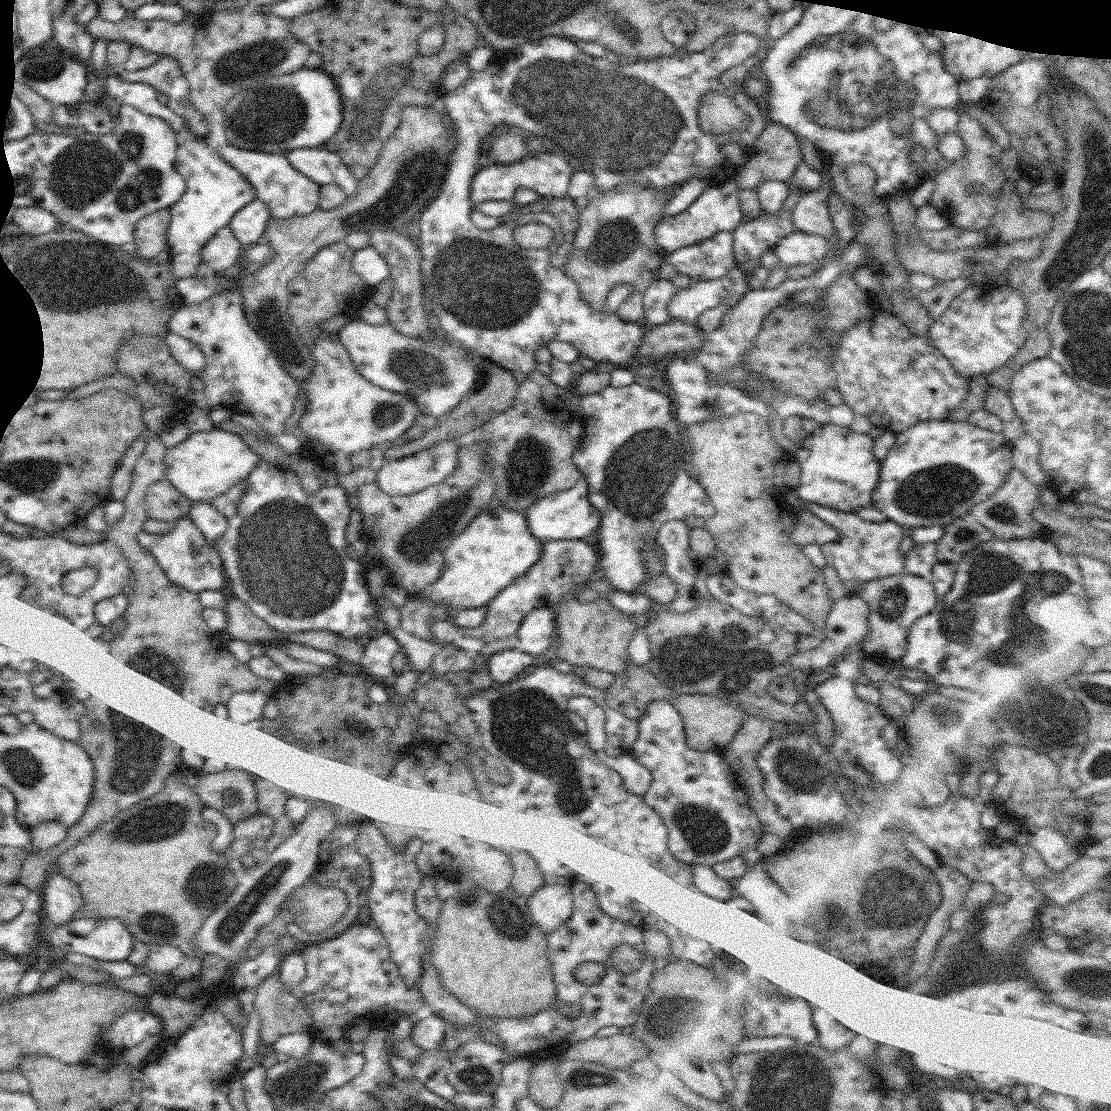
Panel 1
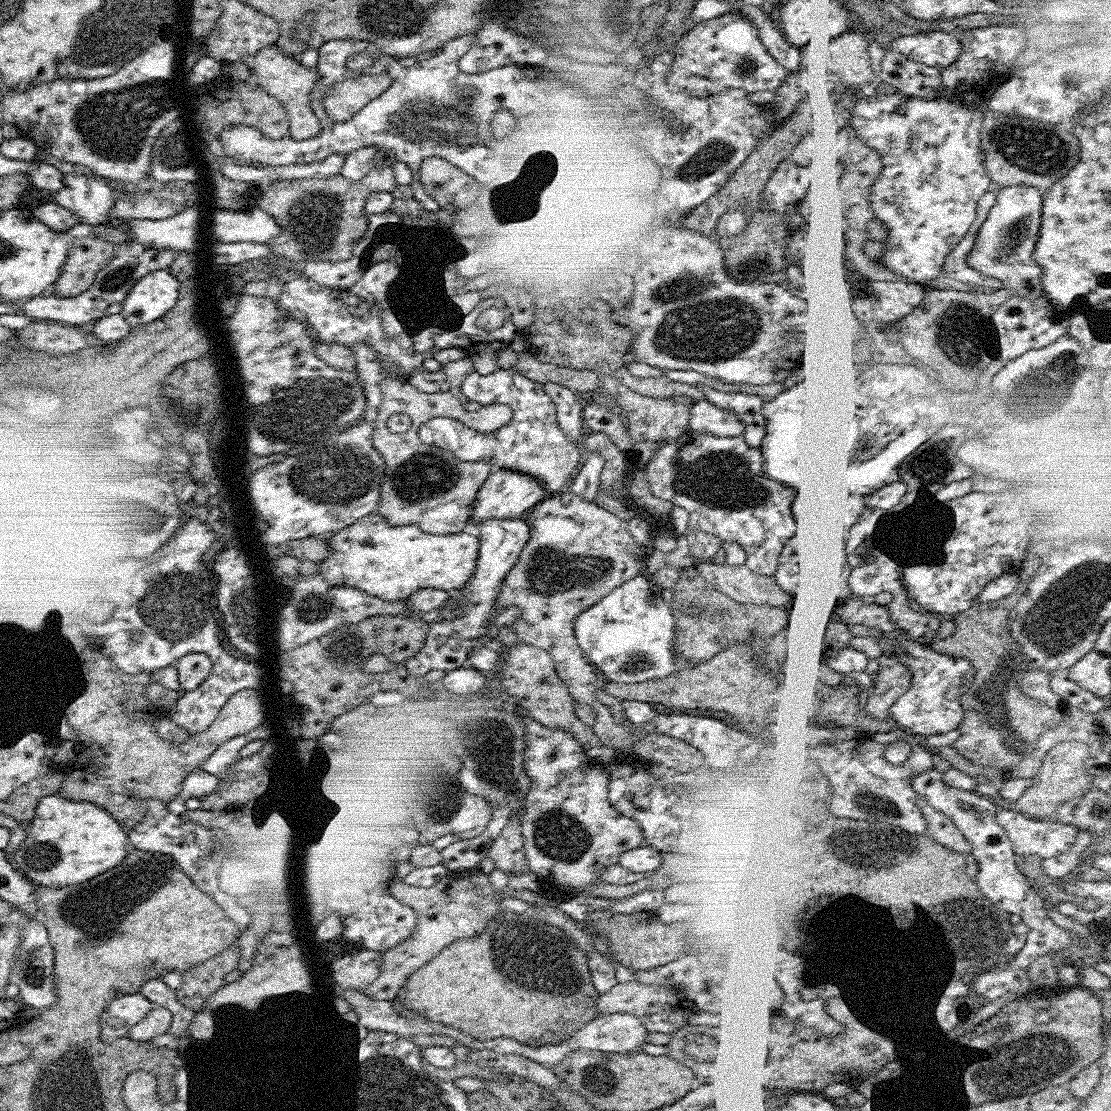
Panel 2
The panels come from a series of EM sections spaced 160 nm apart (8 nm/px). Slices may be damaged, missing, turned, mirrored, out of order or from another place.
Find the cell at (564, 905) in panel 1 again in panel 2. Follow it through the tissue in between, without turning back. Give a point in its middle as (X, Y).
(508, 854)

